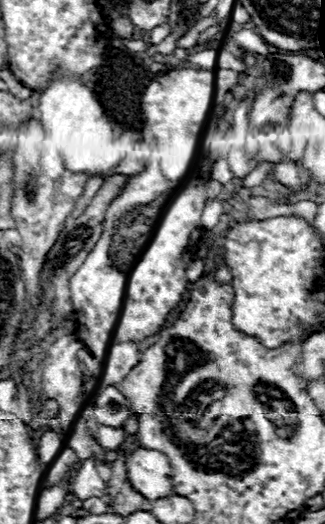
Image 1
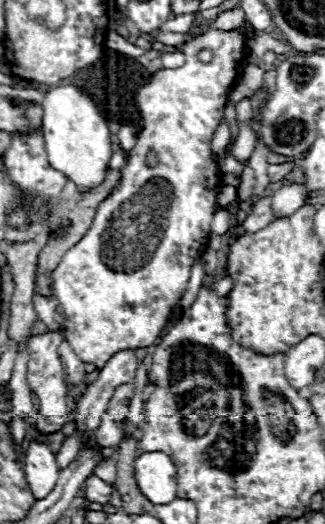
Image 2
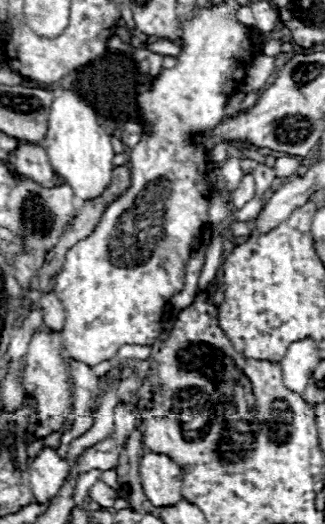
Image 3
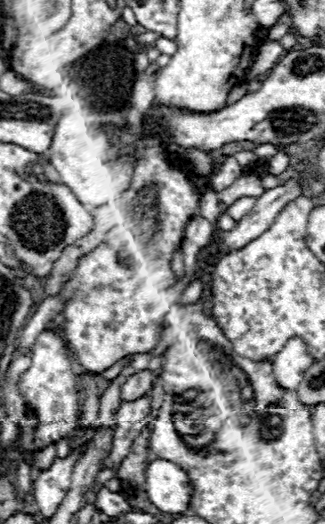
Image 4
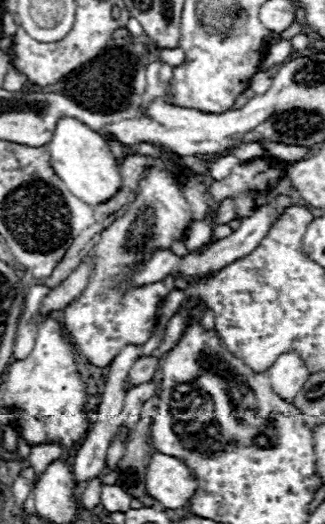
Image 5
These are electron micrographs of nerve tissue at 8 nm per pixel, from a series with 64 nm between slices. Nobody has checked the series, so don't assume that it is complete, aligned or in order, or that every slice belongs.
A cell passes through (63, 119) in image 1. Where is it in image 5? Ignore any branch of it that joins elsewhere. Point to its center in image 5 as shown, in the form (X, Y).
(83, 159)

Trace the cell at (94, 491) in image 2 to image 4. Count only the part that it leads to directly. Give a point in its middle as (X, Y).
(112, 504)

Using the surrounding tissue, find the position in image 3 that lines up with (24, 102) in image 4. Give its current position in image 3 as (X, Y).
(21, 96)

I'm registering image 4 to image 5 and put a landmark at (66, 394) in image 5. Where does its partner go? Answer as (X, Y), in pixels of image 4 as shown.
(69, 400)

